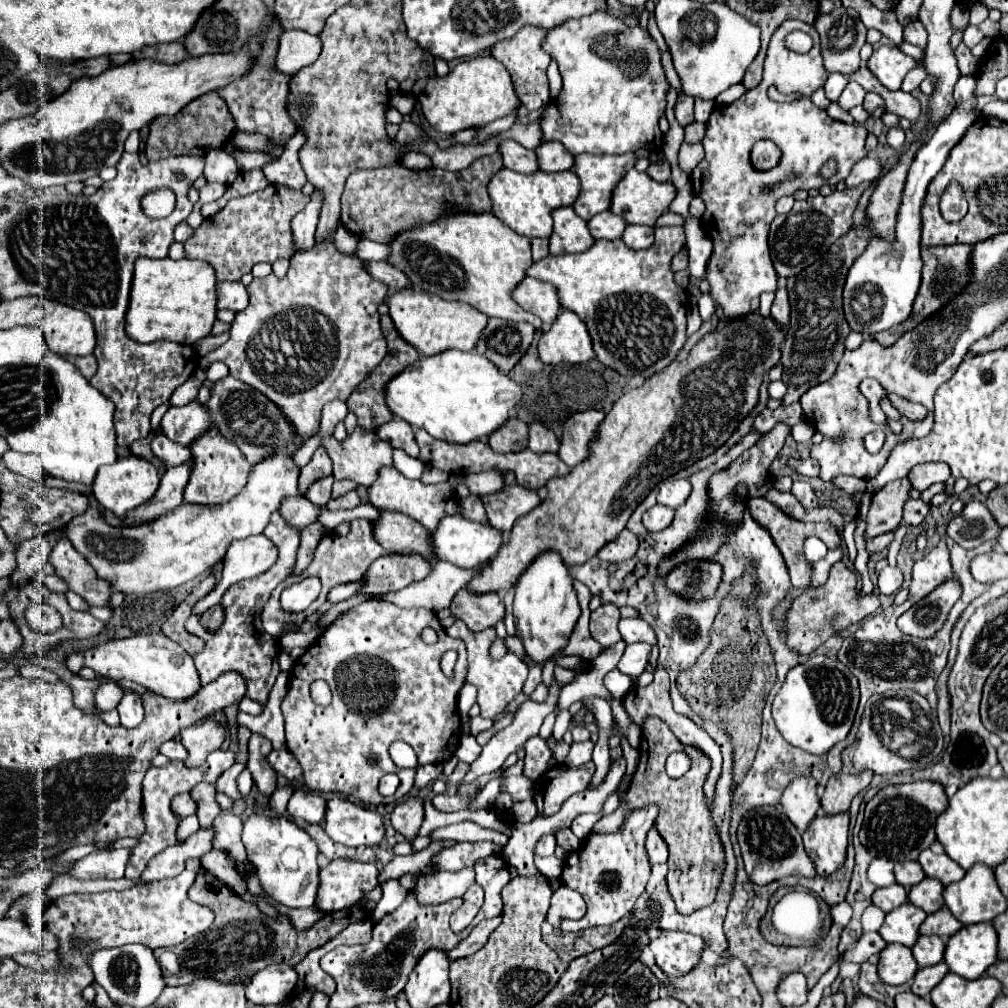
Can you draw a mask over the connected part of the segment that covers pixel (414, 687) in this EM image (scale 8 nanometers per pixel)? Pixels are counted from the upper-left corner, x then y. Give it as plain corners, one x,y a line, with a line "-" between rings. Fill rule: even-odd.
363,600
357,606
349,608
347,612
339,614
339,618
325,630
325,634
321,634
307,648
307,652
299,660
295,660
289,672
289,692
281,704
281,712
285,716
287,750
301,764
305,786
315,792
343,794
347,798
371,806
395,804
401,798
405,798
413,788
415,770
399,768
389,756
389,746
395,740
407,742
415,750
419,764
437,764
449,760
455,754
455,748
461,740
457,694
465,684
465,674
467,674
465,644
459,638
451,638
437,620
437,616
433,616
433,612
427,608
407,610
385,600
-
425,626
437,630
439,634
437,644
429,646
419,638
419,632
-
445,650
457,650
459,654
451,678
447,678
439,666
441,654
-
319,678
325,680
333,690
333,702
325,708
313,704
309,696
311,682
-
371,756
375,756
375,762
369,762
-
385,774
397,774
401,780
397,792
389,798
383,798
377,792
377,784

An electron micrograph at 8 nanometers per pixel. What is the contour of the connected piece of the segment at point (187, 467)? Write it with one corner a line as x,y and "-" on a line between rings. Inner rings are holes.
181,464
177,468
167,468
167,472
161,478
161,486
153,500
145,506
135,508
135,512
129,512
125,516
125,524
135,524
135,522
147,522
155,520
157,516
163,516
165,512
177,508
183,502
183,490
185,484
189,482
191,476
191,466
193,464

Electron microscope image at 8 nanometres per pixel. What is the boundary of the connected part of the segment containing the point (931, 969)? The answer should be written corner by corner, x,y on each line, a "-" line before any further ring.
939,962
935,966
927,966
923,970
919,970
915,976
913,976
913,982
911,982
911,992
915,992
917,996
923,996
927,998
929,992
935,988
935,984
949,972
947,964
945,962

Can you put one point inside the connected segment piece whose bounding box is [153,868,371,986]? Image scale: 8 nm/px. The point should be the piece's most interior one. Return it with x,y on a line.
242,941

